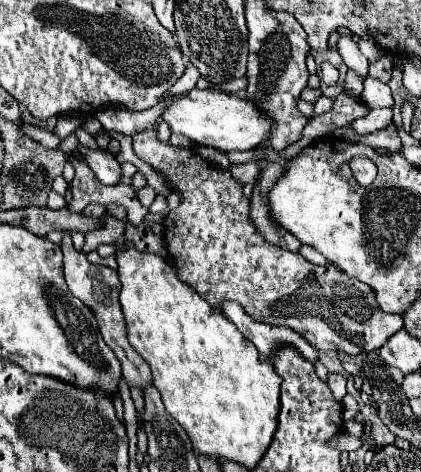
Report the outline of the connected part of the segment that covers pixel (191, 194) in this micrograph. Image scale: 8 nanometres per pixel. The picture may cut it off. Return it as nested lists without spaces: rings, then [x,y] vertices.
[[[156,126],[132,134],[134,152],[140,160],[148,162],[172,184],[180,196],[180,206],[164,218],[164,240],[170,256],[176,262],[176,274],[182,282],[192,286],[214,310],[222,308],[222,302],[238,302],[244,312],[256,322],[286,326],[308,340],[316,350],[322,352],[344,352],[358,356],[362,352],[378,350],[392,334],[404,328],[400,314],[384,312],[374,298],[374,290],[354,276],[344,274],[334,264],[318,266],[308,262],[302,254],[290,252],[284,246],[274,246],[264,240],[250,218],[250,200],[242,194],[242,182],[234,180],[228,170],[212,166],[192,148],[176,148],[170,142],[160,142]]]

